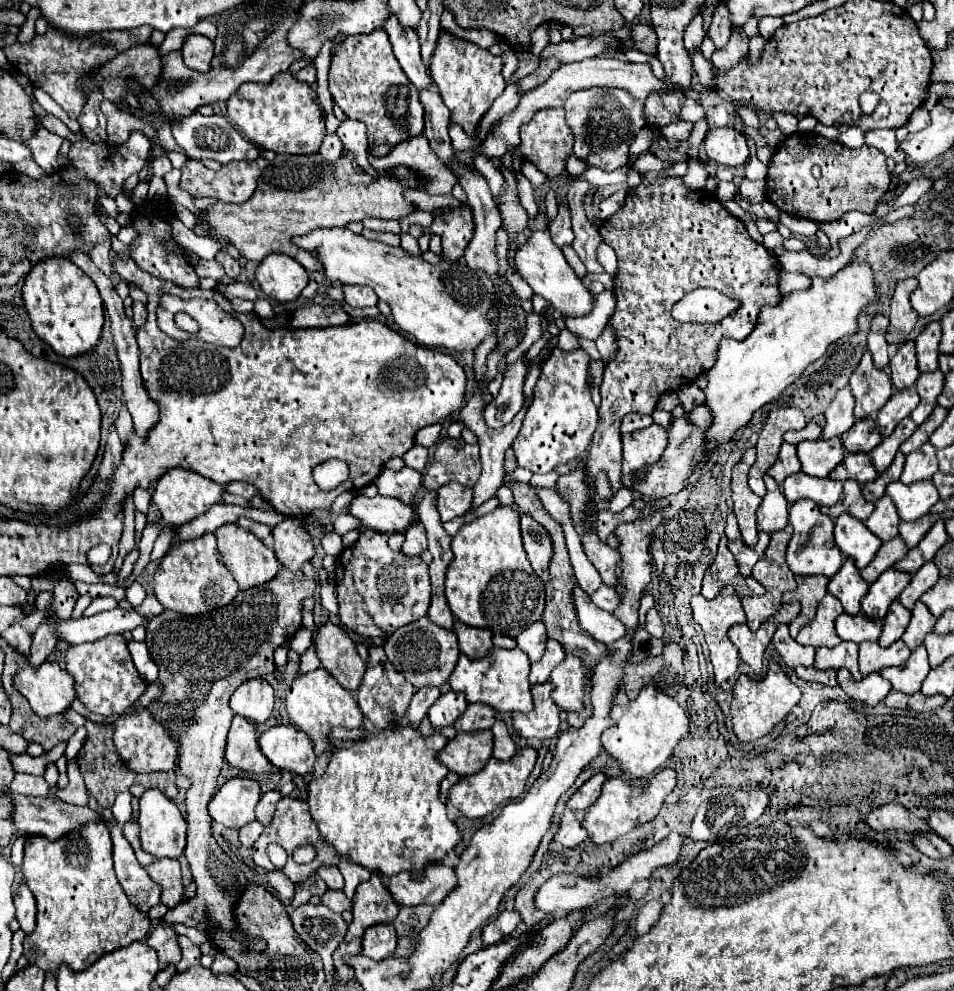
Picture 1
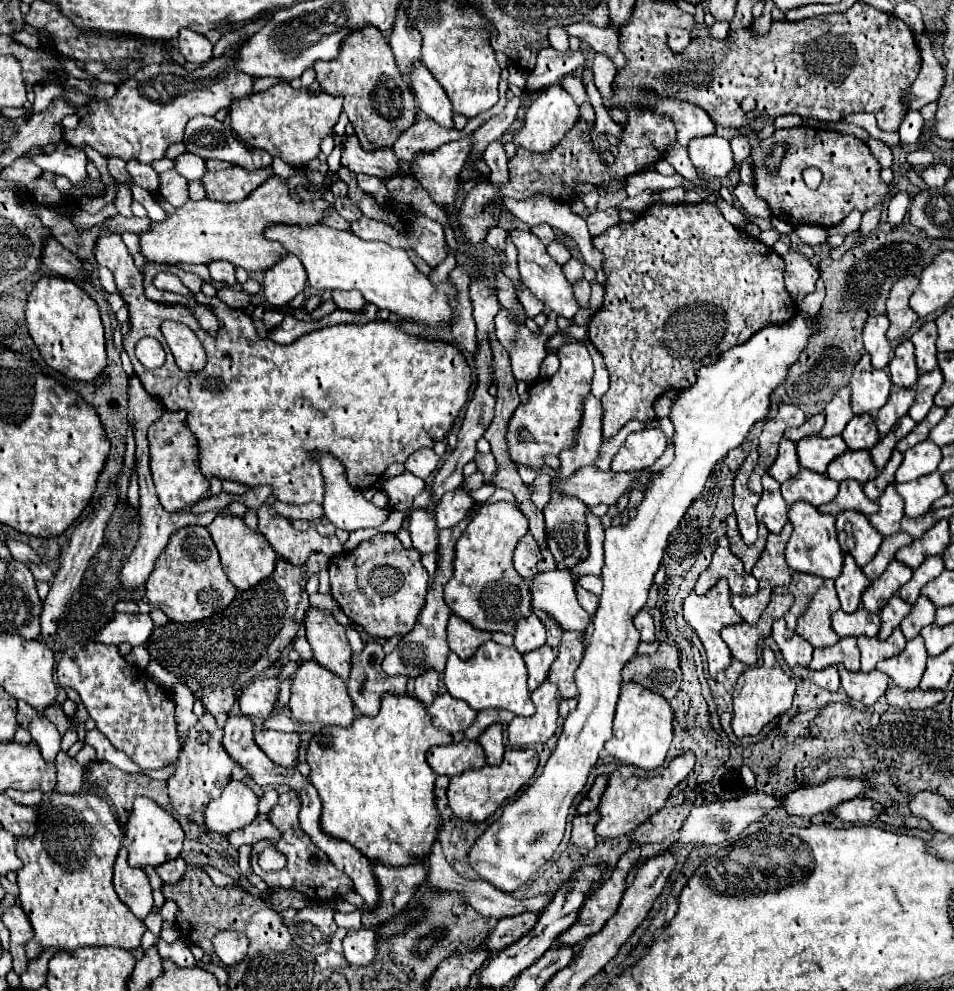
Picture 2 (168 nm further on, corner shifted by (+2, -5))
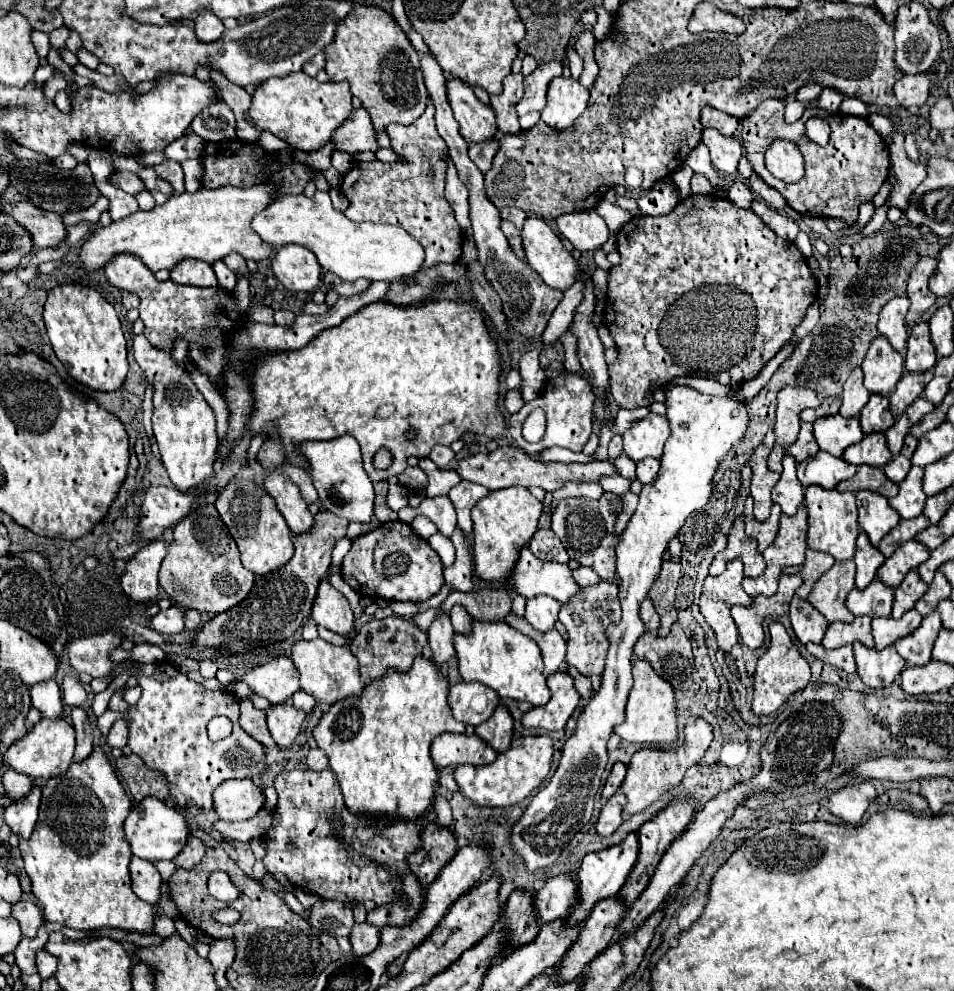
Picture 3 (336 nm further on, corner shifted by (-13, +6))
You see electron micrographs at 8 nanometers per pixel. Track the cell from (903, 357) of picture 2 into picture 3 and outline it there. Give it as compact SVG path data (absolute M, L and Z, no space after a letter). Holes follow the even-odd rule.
M920 322L910 330L908 350L906 350L906 370L908 372L926 372L936 364L936 352L930 342L928 324Z

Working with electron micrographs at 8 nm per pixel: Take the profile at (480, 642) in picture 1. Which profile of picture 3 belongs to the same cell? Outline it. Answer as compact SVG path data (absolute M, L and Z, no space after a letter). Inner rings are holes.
M456 604L456 606L452 608L452 612L450 612L450 620L452 620L452 626L454 626L454 630L456 630L458 634L468 634L468 632L472 632L472 622L474 622L474 618L466 612L464 606Z

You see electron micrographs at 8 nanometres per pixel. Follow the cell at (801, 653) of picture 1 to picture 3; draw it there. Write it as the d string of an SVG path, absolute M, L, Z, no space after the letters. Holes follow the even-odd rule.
M794 596L790 602L790 614L788 616L792 622L794 634L802 644L808 644L808 642L820 644L822 642L824 632L828 628L828 622L824 620L824 616L816 608L812 608L810 602Z

